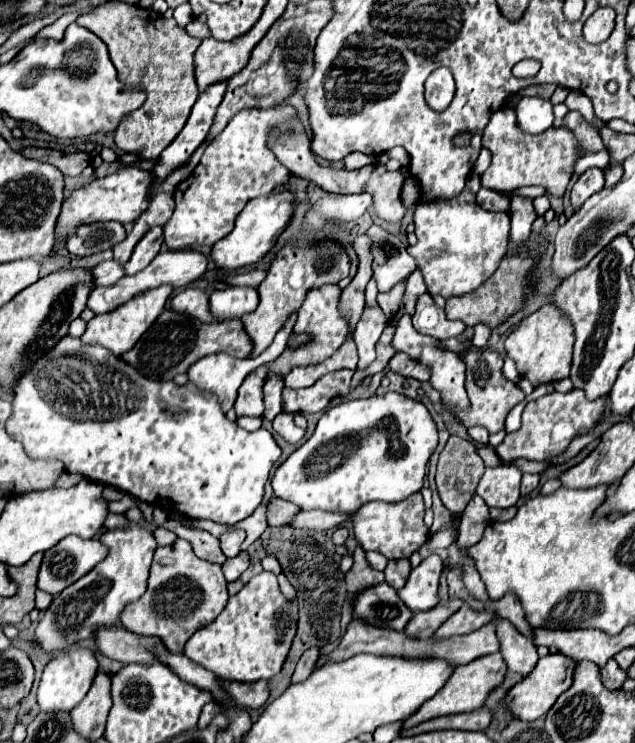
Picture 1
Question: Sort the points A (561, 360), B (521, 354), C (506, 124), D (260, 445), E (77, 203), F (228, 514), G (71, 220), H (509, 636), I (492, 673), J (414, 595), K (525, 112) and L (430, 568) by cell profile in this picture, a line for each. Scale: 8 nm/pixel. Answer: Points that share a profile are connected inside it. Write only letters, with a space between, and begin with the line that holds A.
A B
C
D F
E G
H
I
J L
K

